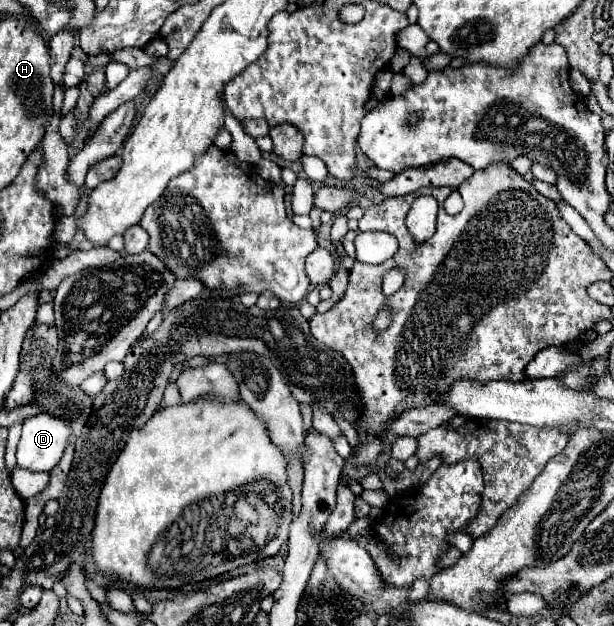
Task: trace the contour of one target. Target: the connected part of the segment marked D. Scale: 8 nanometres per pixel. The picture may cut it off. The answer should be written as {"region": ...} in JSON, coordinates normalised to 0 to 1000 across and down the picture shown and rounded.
{"region":[[[73,658],[44,668],[28,712],[28,744],[50,754],[83,754],[103,728],[112,693],[103,671]]]}

